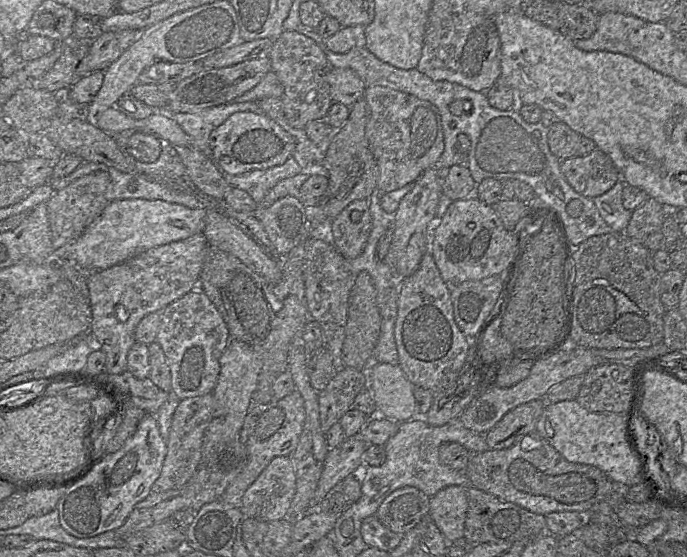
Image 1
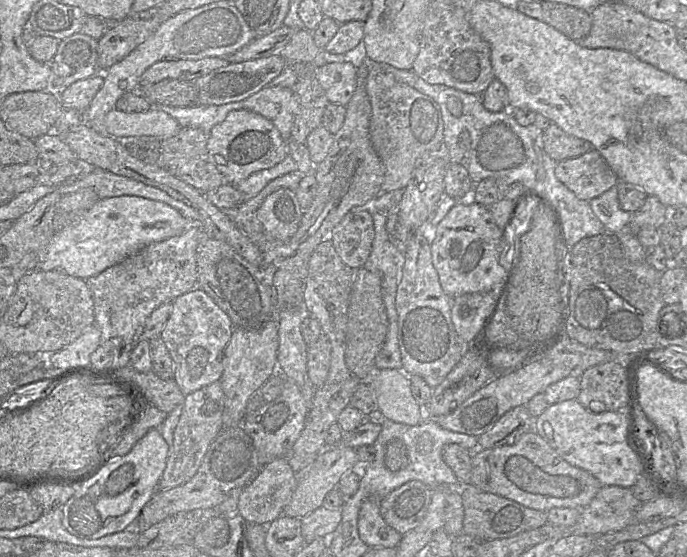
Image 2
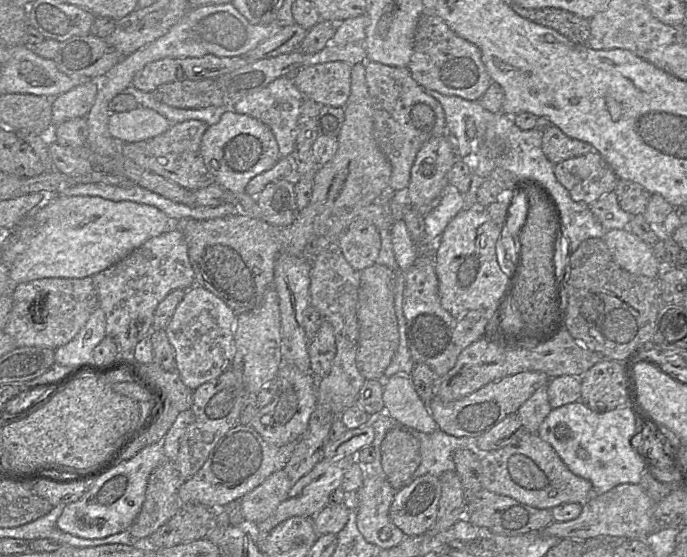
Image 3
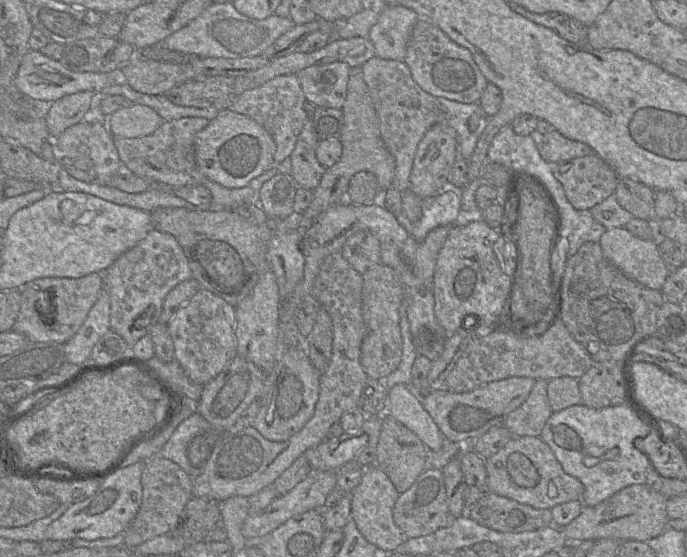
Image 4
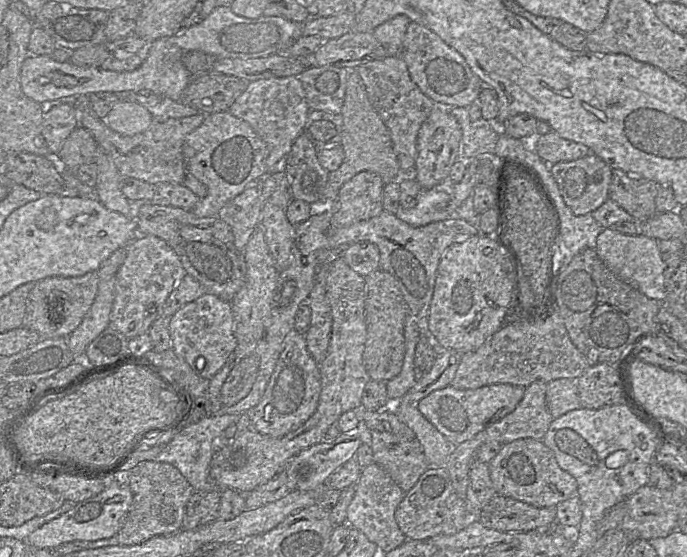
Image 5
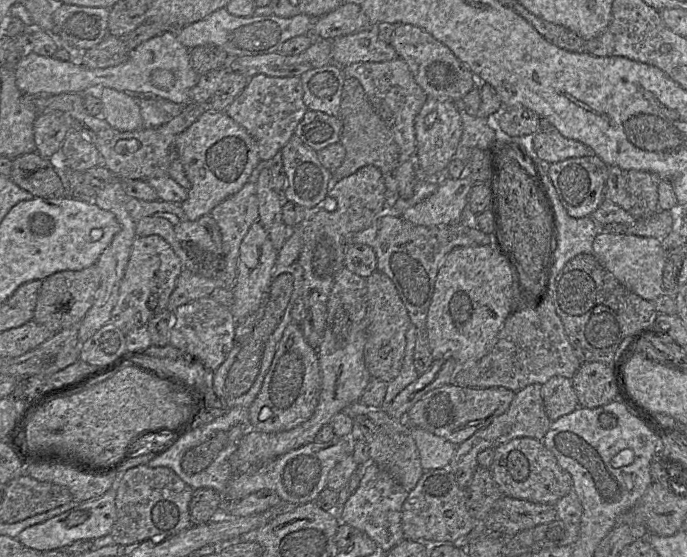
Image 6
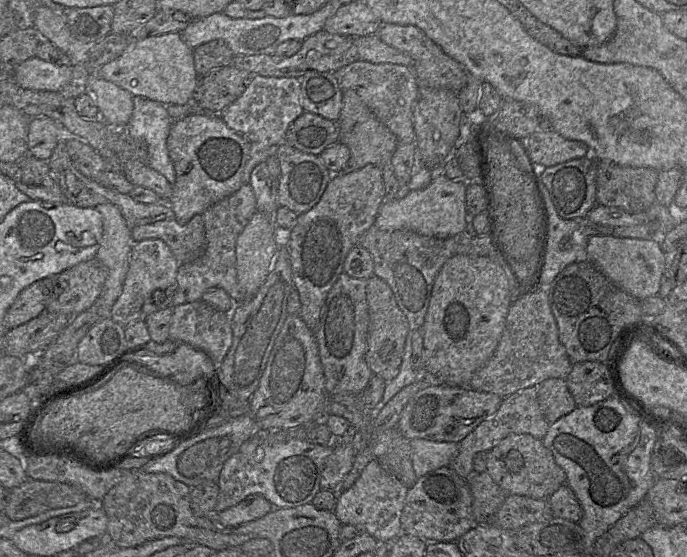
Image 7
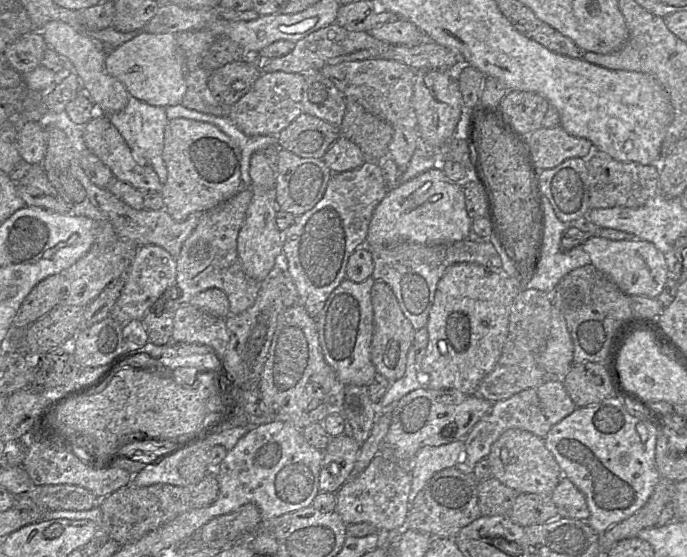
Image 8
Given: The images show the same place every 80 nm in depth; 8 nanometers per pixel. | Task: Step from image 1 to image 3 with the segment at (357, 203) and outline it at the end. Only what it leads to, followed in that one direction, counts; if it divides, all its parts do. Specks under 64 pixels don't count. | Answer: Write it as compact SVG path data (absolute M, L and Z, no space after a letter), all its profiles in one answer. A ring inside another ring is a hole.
M354 220L337 243L346 261L359 272L376 263L381 247L379 231L369 220Z

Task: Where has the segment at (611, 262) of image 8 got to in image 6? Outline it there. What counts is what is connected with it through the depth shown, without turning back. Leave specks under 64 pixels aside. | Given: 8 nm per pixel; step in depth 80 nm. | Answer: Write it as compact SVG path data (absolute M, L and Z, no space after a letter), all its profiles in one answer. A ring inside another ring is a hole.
M599 234L593 241L593 255L621 284L645 300L654 301L664 294L663 270L668 258L661 239L631 234Z

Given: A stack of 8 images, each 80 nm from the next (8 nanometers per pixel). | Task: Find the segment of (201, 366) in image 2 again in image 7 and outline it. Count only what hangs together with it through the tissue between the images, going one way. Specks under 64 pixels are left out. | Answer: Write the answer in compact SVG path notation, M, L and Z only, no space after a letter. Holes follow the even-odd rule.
M201 299L174 306L169 328L169 339L178 343L186 343L204 351L215 365L219 365L232 345L230 315L215 309Z

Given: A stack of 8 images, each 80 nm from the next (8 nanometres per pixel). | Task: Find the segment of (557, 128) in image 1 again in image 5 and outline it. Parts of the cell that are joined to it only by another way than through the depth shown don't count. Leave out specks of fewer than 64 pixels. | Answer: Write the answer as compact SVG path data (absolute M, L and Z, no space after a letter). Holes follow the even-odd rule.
M554 131L541 135L536 148L540 158L553 164L595 155L587 146L564 139Z

